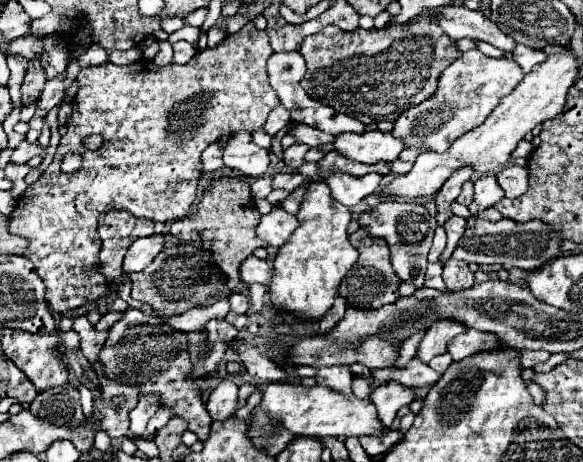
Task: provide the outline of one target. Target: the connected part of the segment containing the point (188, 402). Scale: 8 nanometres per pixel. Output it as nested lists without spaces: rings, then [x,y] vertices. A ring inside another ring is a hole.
[[[128,308],[122,320],[110,328],[110,338],[106,340],[100,352],[100,362],[104,364],[104,370],[110,378],[130,378],[132,384],[136,384],[136,388],[140,390],[140,396],[148,392],[158,392],[162,396],[162,404],[170,406],[174,416],[190,418],[188,430],[192,430],[200,442],[206,442],[212,420],[208,416],[206,406],[202,404],[198,386],[190,382],[192,362],[186,352],[188,350],[186,346],[188,342],[184,332],[172,330],[156,316],[148,316],[140,310]],[[130,324],[140,324],[140,326],[130,326]]]

